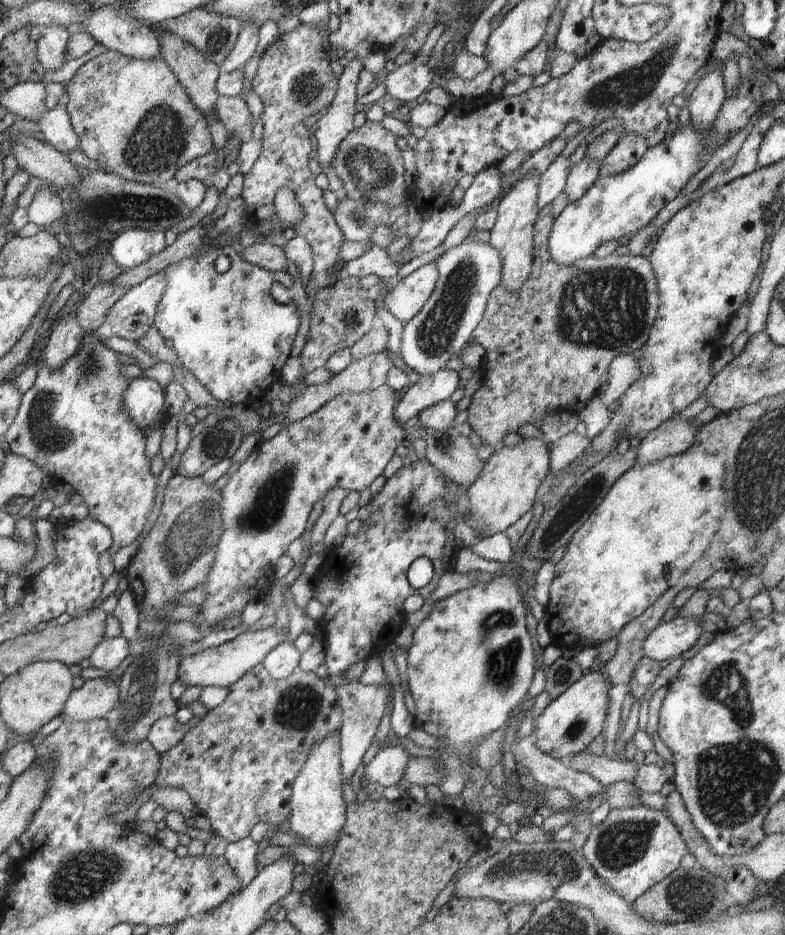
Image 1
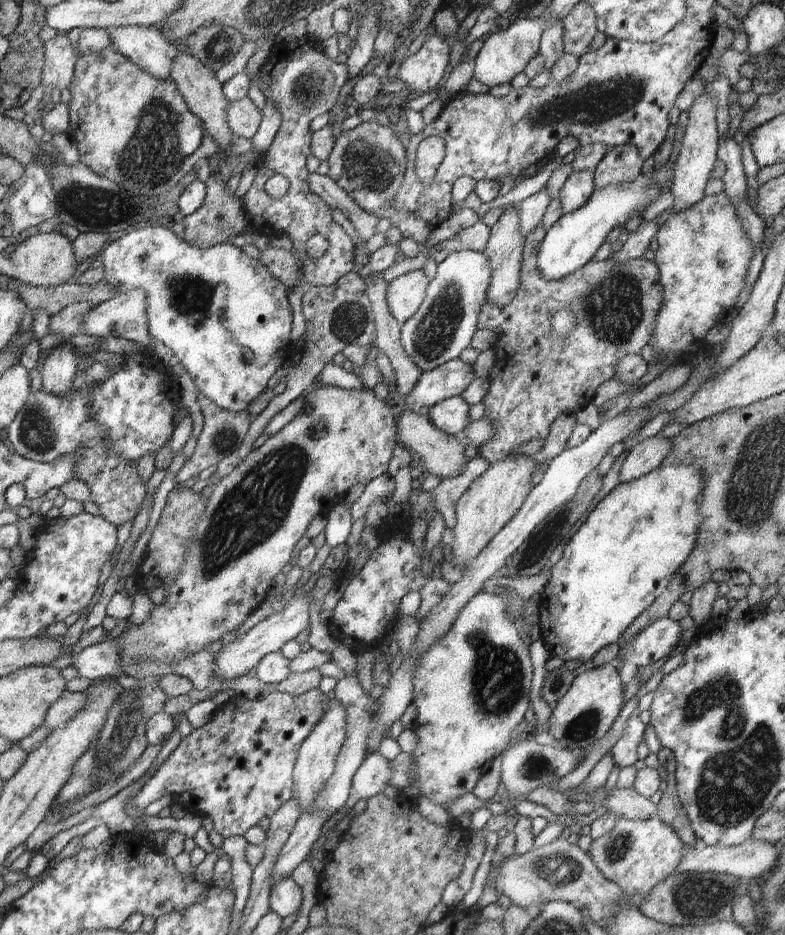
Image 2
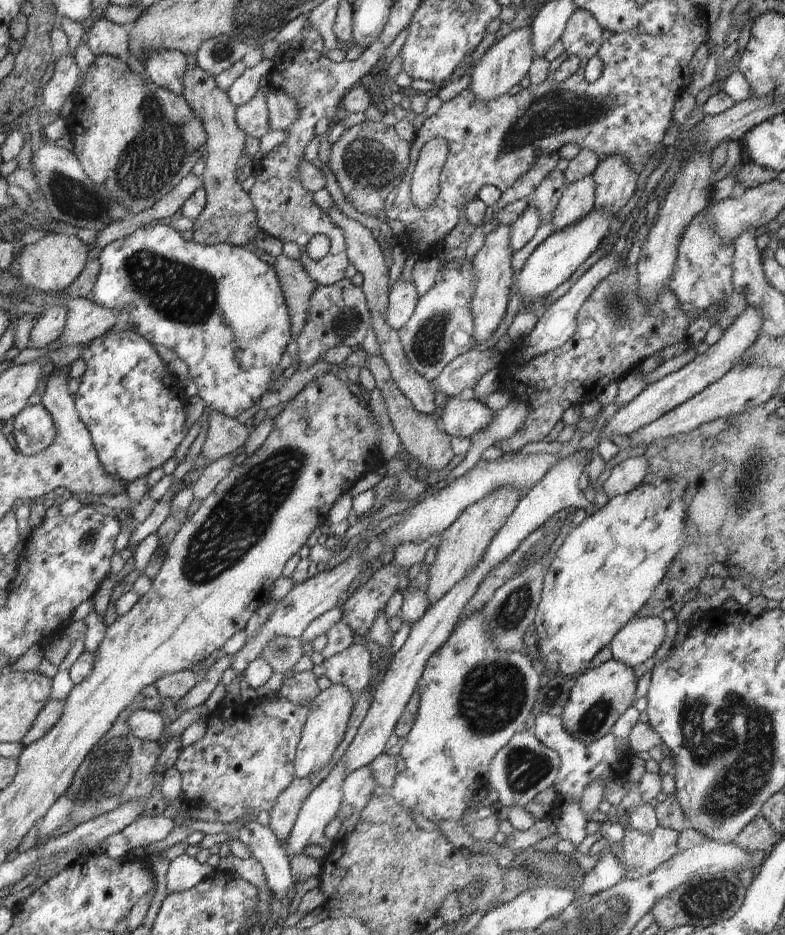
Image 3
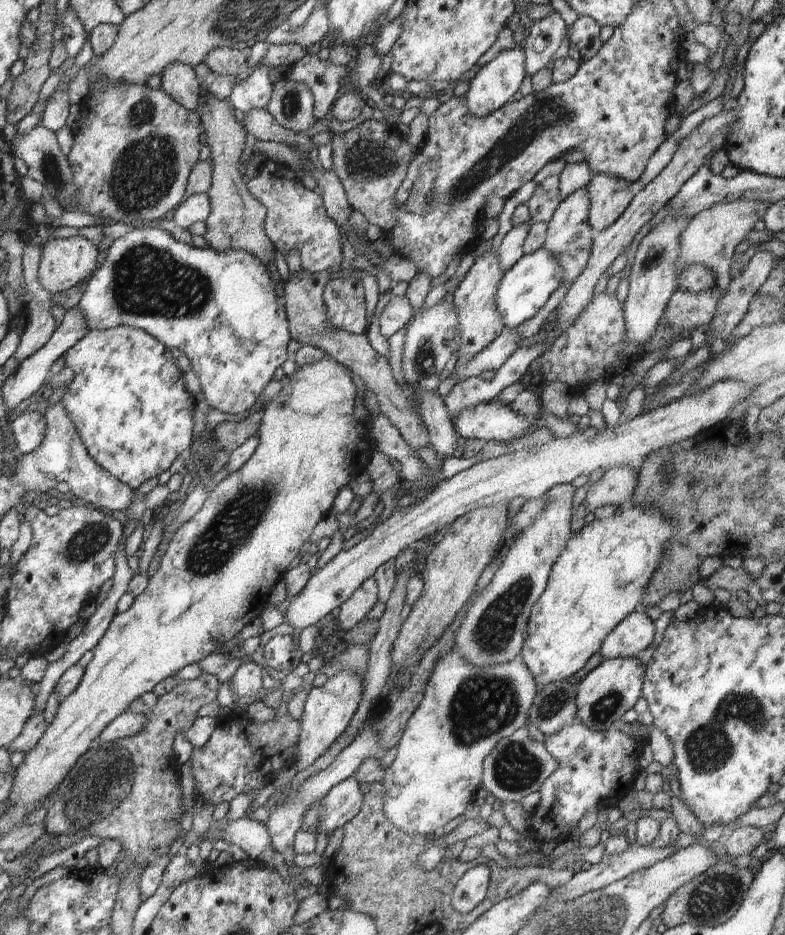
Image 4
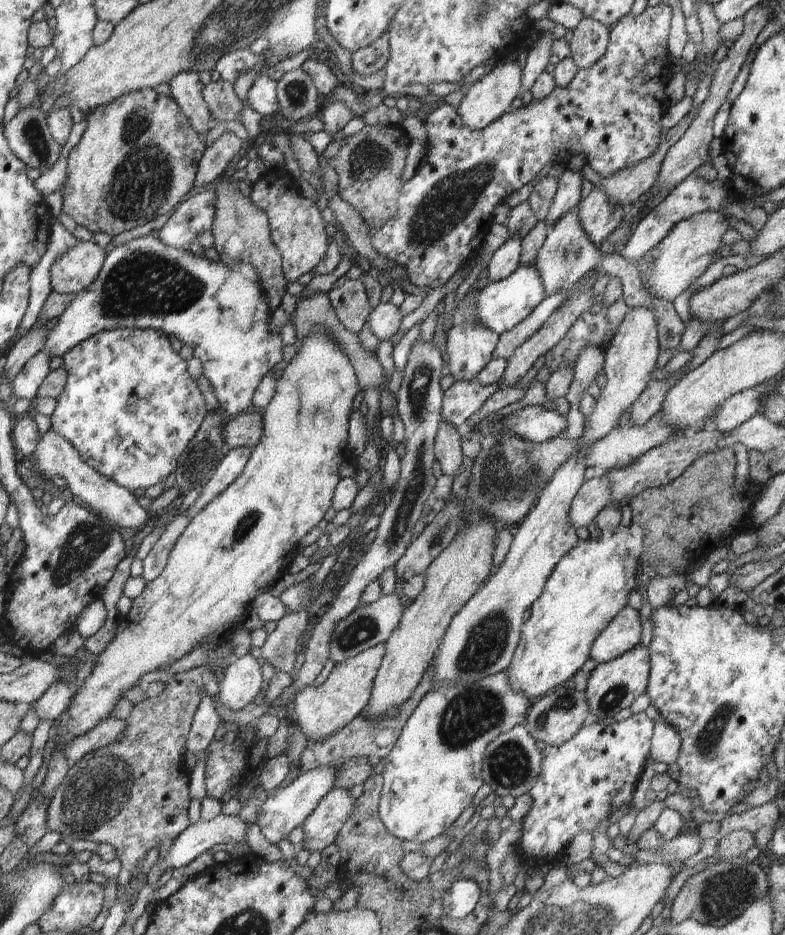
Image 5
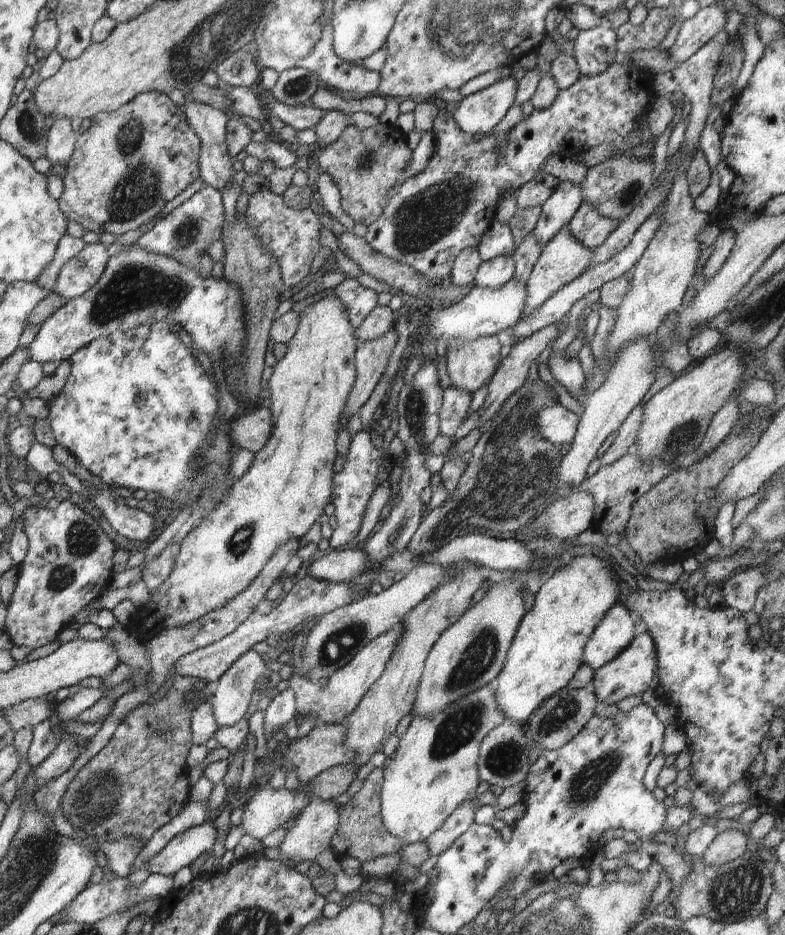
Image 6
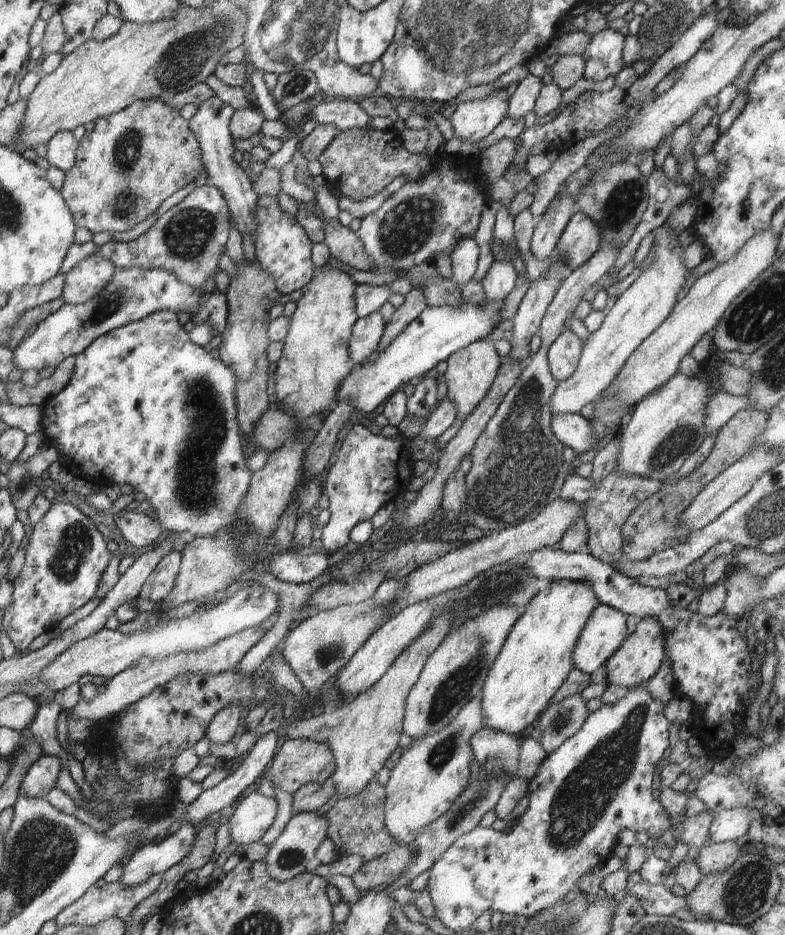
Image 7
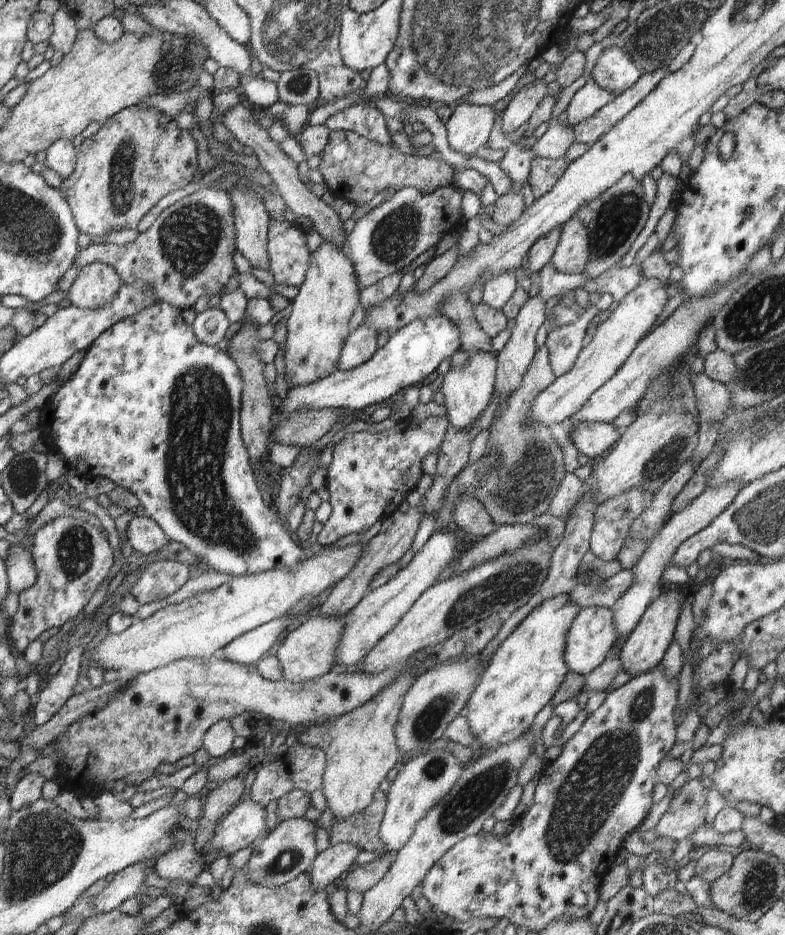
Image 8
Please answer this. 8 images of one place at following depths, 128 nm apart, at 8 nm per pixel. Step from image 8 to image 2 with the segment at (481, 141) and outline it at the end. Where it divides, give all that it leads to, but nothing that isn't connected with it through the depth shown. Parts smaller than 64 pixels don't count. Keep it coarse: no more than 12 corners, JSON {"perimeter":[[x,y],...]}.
{"perimeter":[[518,18],[492,33],[474,78],[491,89],[524,72],[545,21]]}

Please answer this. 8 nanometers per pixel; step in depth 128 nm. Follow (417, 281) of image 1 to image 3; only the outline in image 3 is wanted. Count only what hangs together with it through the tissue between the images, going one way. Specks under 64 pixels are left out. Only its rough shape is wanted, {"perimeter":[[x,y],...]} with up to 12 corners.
{"perimeter":[[402,277],[389,288],[386,322],[396,331],[414,314],[414,284]]}

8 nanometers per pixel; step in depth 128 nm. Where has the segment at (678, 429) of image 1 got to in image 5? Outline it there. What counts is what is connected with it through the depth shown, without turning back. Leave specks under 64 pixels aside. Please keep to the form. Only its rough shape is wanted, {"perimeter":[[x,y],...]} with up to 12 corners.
{"perimeter":[[608,471],[587,480],[568,512],[570,526],[582,528],[610,505]]}

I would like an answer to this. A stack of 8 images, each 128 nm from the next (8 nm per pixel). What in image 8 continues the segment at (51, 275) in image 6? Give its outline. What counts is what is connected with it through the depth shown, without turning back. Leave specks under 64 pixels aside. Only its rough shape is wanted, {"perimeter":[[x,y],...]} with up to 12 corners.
{"perimeter":[[198,189],[126,245],[72,266],[111,266],[179,310],[222,294],[235,266],[232,202]]}

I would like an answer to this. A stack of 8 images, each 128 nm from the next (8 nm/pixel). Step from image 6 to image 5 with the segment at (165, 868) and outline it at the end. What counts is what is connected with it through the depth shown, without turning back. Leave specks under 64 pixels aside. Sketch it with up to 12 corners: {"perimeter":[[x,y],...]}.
{"perimeter":[[239,815],[200,819],[174,840],[150,878],[184,869],[220,844],[246,843]]}

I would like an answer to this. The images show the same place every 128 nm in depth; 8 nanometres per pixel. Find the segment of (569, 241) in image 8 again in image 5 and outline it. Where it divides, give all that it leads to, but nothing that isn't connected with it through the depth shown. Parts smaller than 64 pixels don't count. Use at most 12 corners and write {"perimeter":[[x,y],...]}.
{"perimeter":[[596,186],[579,202],[582,230],[596,245],[620,226],[622,207]]}

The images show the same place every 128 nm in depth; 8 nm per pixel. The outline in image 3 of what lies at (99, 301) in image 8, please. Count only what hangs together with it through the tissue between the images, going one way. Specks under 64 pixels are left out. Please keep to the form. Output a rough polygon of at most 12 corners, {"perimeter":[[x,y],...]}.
{"perimeter":[[52,233],[15,255],[20,280],[45,294],[65,290],[90,248]]}

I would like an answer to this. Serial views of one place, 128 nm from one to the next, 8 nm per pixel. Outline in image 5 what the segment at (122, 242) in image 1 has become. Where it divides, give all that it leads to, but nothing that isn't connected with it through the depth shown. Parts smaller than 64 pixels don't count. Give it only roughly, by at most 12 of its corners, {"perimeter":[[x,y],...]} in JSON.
{"perimeter":[[156,234],[106,255],[43,350],[160,330],[219,406],[251,411],[284,358],[246,262]]}

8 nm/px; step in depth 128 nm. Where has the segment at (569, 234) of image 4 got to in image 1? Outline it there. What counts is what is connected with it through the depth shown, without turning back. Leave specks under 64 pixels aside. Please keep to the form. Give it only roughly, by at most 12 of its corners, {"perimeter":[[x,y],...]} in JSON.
{"perimeter":[[587,157],[570,169],[568,203],[583,198],[598,178],[599,163]]}

